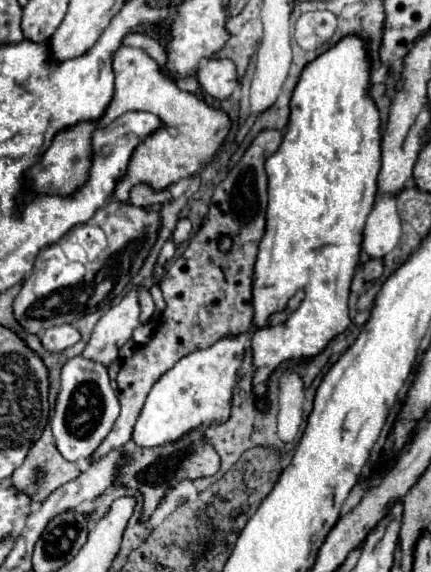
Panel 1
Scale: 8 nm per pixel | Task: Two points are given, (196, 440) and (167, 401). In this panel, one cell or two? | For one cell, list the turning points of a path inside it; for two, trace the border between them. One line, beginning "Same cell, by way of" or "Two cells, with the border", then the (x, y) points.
Two cells, with the border (132, 439), (138, 446), (153, 448), (175, 442), (194, 428), (199, 428), (203, 425), (207, 426)

